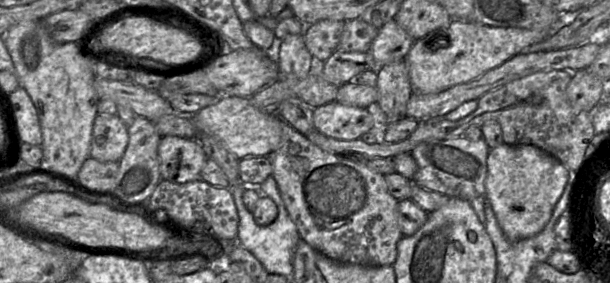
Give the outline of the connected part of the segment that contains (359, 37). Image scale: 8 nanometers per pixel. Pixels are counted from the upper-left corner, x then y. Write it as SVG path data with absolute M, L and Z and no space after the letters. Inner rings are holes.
M362 19L345 21L337 50L342 52L367 52L379 29Z

